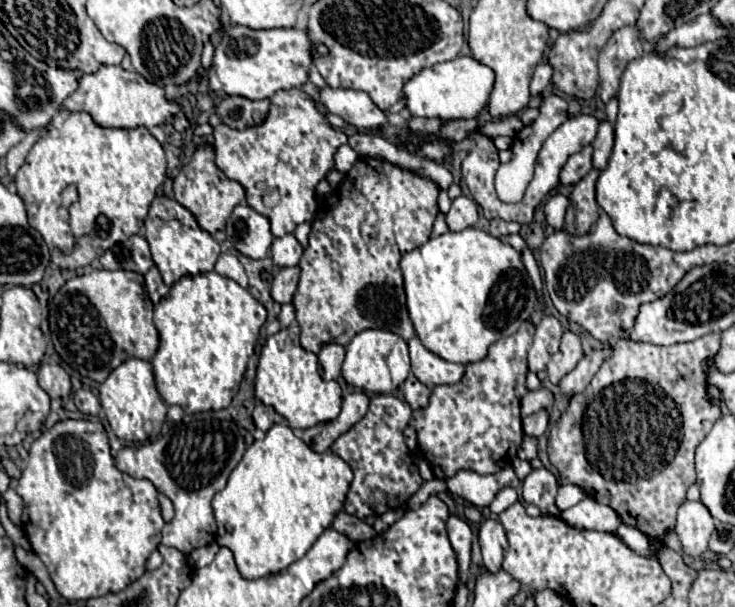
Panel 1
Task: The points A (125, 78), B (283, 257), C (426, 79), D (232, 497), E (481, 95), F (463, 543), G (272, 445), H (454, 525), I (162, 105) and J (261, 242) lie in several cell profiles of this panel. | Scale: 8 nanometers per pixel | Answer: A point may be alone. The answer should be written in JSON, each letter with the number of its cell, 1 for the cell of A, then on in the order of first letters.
{"A":1,"B":2,"C":3,"D":4,"E":3,"F":5,"G":4,"H":5,"I":1,"J":6}

